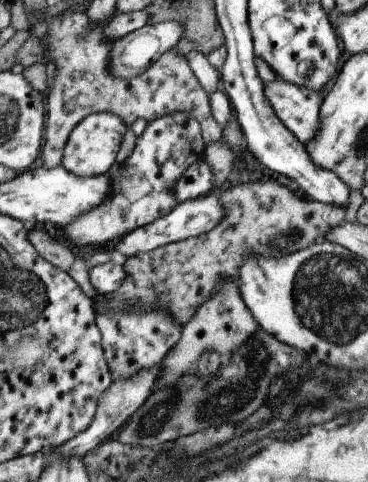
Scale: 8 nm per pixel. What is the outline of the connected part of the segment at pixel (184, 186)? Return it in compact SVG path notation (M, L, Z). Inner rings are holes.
M204 160L193 163L172 187L178 204L211 193L213 177L212 168Z

